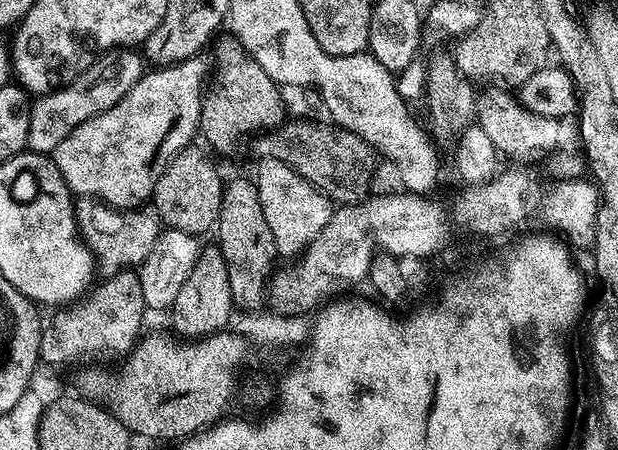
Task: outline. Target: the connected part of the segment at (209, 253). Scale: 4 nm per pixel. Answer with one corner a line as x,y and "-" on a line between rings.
205,244
194,263
194,271
190,271
186,283
182,283
182,291
178,291
178,299
174,299
170,307
170,313
176,316
175,332
190,339
199,339
221,332
233,320
232,304
234,298
230,291
230,275
226,271
226,259
222,259
219,244

